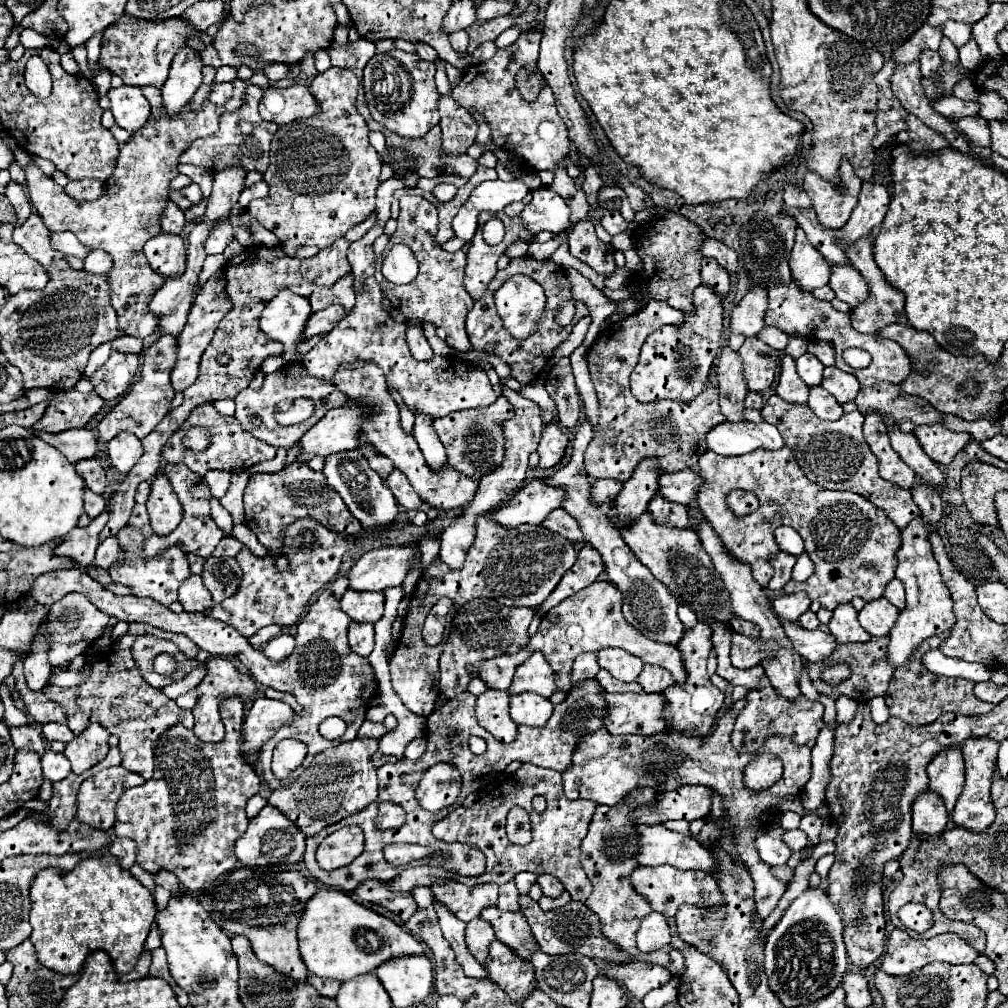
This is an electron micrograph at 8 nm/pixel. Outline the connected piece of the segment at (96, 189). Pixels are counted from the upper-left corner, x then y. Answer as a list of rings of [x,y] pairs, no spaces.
[[[96,179],[68,181],[66,193],[76,201],[96,201],[102,195],[102,183],[98,183]]]

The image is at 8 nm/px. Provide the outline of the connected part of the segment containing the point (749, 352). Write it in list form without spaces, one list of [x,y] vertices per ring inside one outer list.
[[[760,339],[744,341],[740,347],[740,359],[742,359],[742,375],[746,379],[746,385],[750,391],[764,391],[772,385],[776,375],[776,365],[780,353],[772,349],[770,345],[762,343]]]

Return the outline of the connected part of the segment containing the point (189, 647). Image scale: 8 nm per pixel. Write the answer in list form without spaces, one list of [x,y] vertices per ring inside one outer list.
[[[158,629],[158,633],[156,633],[156,637],[162,637],[162,639],[170,639],[170,641],[174,641],[188,657],[196,657],[198,655],[198,645],[194,645],[194,641],[190,641],[186,635],[182,635],[182,633],[170,633],[170,631],[162,631],[162,629]]]

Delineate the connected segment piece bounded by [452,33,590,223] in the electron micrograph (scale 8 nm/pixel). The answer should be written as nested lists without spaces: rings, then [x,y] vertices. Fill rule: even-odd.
[[[522,33],[518,41],[506,49],[498,49],[490,61],[472,65],[464,71],[460,83],[452,89],[454,101],[458,101],[466,109],[476,109],[484,115],[486,123],[492,129],[494,145],[520,155],[532,169],[536,171],[552,171],[554,181],[546,185],[546,189],[558,193],[566,205],[570,207],[570,223],[578,223],[588,215],[588,201],[582,189],[576,187],[576,179],[566,173],[558,163],[570,153],[570,139],[566,133],[566,125],[560,121],[560,115],[554,105],[554,93],[544,83],[538,99],[534,103],[526,103],[518,89],[514,87],[514,75],[520,67],[536,67],[538,61],[538,45],[540,33]],[[544,129],[544,131],[540,131]]]

